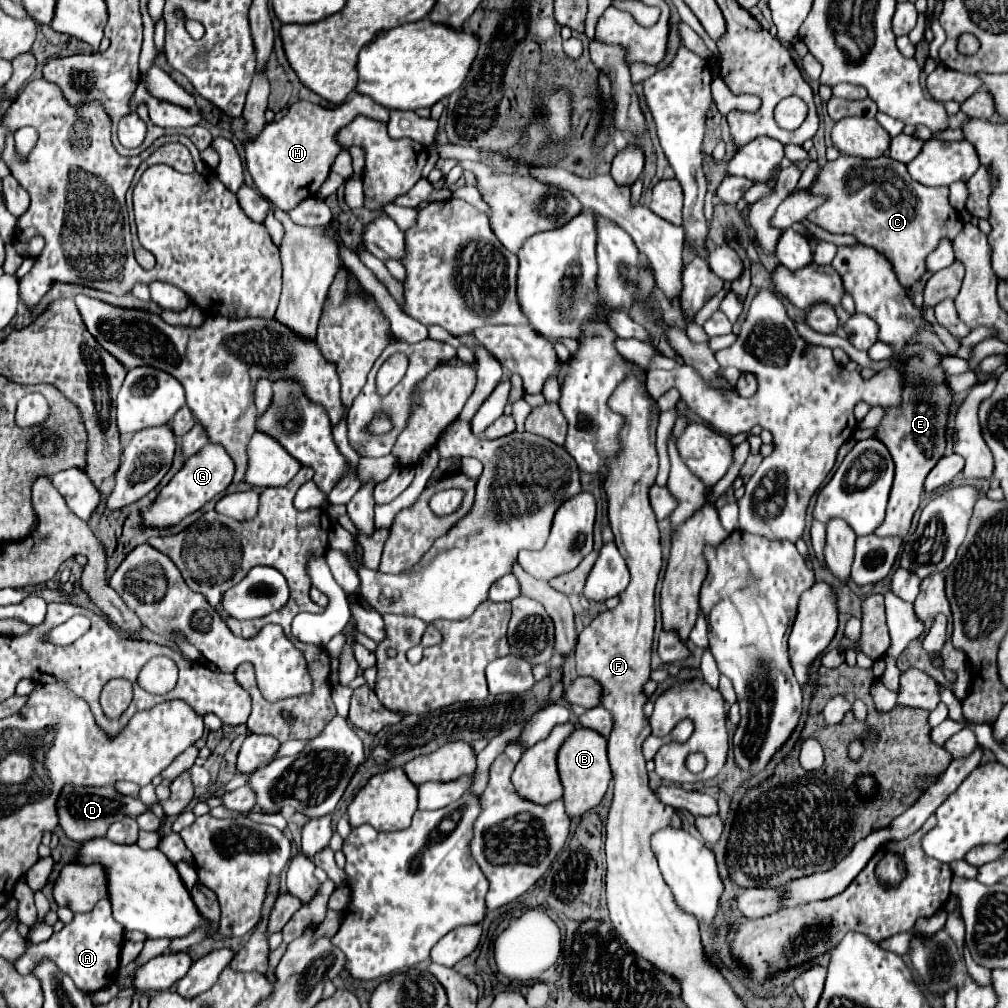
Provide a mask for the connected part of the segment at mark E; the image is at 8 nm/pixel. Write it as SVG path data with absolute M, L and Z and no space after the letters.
M924 351L920 357L908 361L908 369L904 371L904 395L902 405L898 409L886 409L886 417L878 425L876 437L888 447L894 463L896 477L890 491L890 501L886 509L884 523L874 531L878 537L904 537L910 529L912 517L920 505L922 485L930 469L944 455L946 439L946 415L952 395L944 387L944 371L938 367L940 355Z

